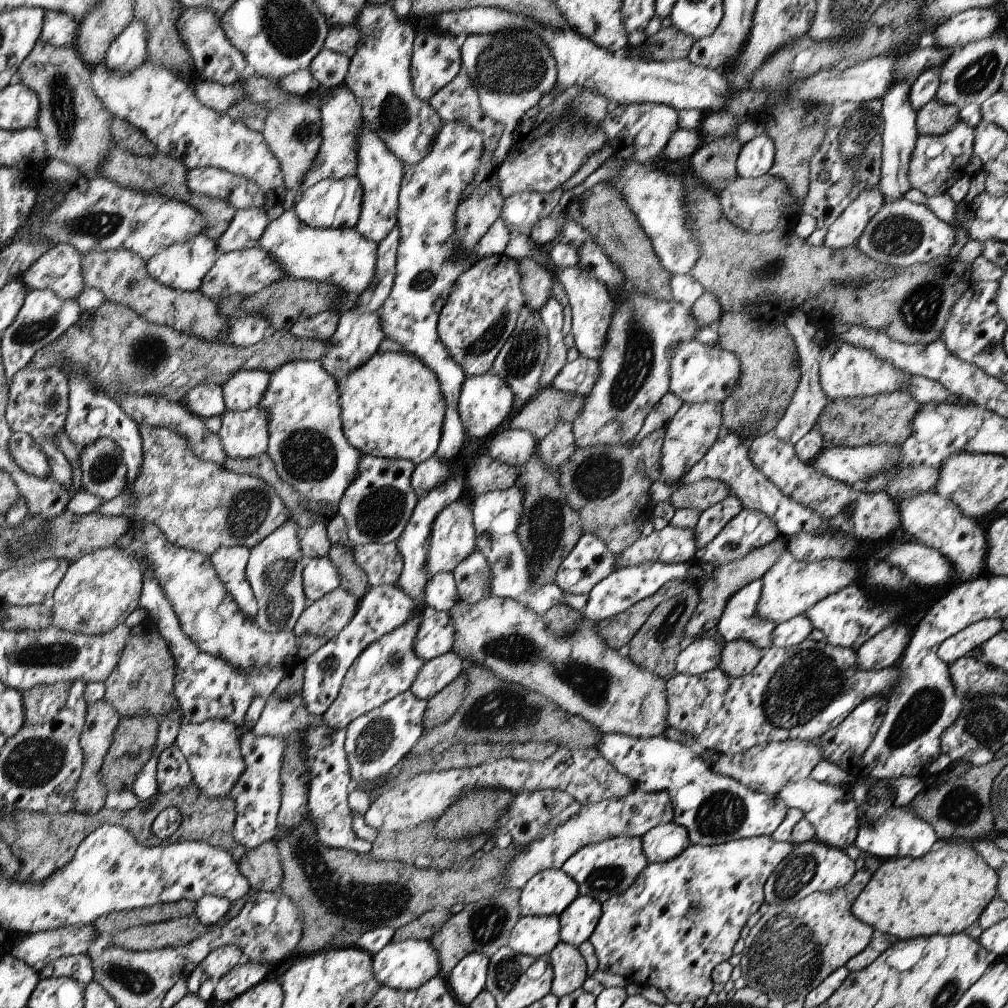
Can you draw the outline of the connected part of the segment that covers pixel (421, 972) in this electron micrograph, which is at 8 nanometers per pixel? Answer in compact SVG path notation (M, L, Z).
M408 939L403 941L390 941L380 952L373 954L374 976L382 985L394 990L416 990L434 976L441 975L440 958L429 940Z

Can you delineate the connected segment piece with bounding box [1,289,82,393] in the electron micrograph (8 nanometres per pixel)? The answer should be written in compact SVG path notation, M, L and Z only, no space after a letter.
M34 289L27 292L25 303L22 305L21 311L18 312L17 318L1 334L2 364L8 393L12 376L28 365L37 351L50 342L54 342L70 326L76 324L80 320L80 314L82 314L82 310L78 304L78 298L64 300L64 298L58 298L56 292L46 289Z

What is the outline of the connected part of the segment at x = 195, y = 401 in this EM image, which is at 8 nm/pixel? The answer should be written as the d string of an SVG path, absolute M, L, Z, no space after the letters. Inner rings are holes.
M199 384L184 397L183 405L196 416L207 419L220 416L226 411L223 388L217 384Z

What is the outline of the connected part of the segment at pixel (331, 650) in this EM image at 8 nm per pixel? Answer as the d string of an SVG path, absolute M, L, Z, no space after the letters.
M383 584L370 587L360 600L360 607L352 622L337 636L329 640L306 659L305 686L302 687L302 700L306 710L315 717L321 717L336 700L346 672L367 646L392 630L406 624L416 612L416 602L396 584Z

